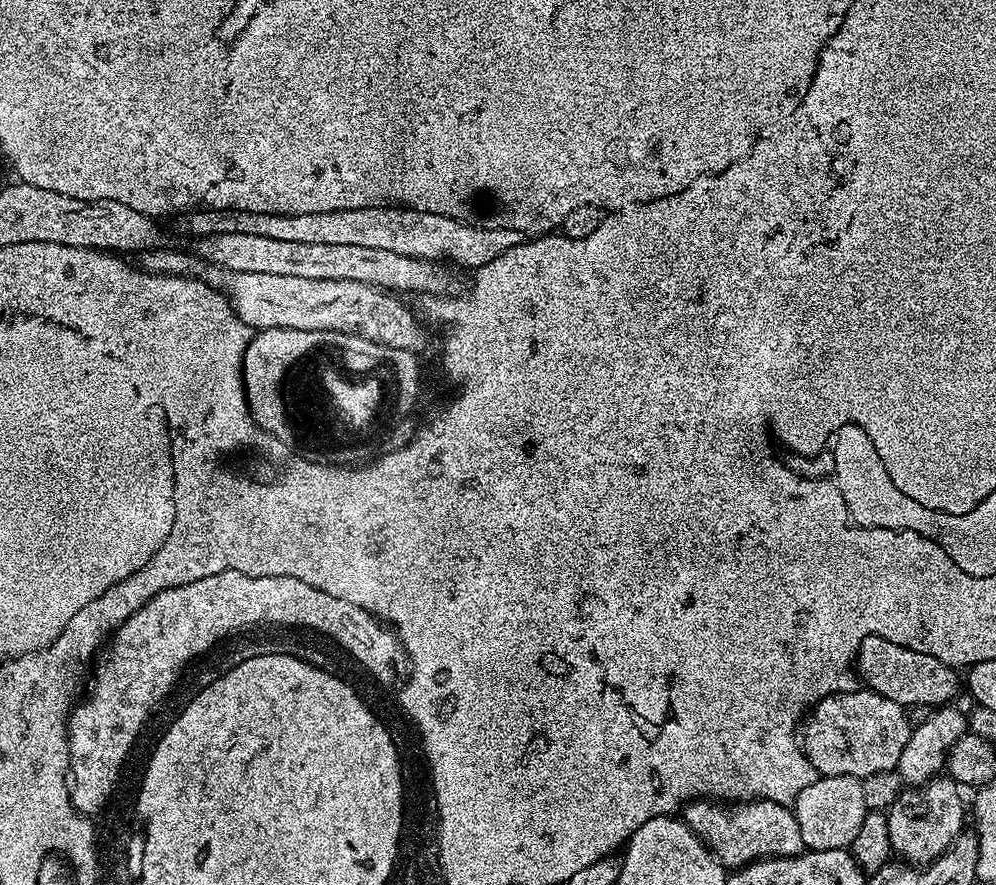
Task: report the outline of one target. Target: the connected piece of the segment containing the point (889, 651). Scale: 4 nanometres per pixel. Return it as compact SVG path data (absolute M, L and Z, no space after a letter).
M881 636L862 638L860 649L856 652L855 671L859 679L864 680L869 689L882 698L890 698L890 702L903 704L905 709L924 708L931 710L937 706L948 706L962 691L962 680L957 669L951 664L942 662L942 658L934 658L934 654L922 654L918 650L910 650L906 646L898 646L898 642L890 642Z

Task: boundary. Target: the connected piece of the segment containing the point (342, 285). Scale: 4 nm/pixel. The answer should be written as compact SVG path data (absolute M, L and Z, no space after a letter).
M175 246L166 248L152 248L143 253L138 260L139 267L146 272L162 274L163 276L191 276L200 280L211 288L219 289L228 298L228 303L234 306L234 315L242 322L246 322L253 330L266 328L288 328L293 332L308 330L313 334L322 331L350 332L360 335L363 340L381 343L384 347L419 349L420 339L424 336L424 328L418 317L412 313L408 304L403 304L399 295L386 292L382 288L375 288L362 282L314 282L314 278L286 278L282 274L242 274L241 272L227 272L213 264L201 260L191 251L179 252Z

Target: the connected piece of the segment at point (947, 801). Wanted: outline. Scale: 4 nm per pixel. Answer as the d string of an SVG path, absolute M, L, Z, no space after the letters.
M937 774L925 784L905 787L896 795L896 800L886 809L888 825L890 826L890 846L893 853L903 863L913 866L927 866L937 860L943 852L955 844L960 833L965 831L964 824L964 800L960 797L961 785L957 784L947 774Z

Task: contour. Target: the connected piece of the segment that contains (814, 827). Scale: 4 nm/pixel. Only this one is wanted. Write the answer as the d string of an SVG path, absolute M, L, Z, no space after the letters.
M820 776L794 801L796 821L802 830L805 849L814 852L848 848L869 810L862 798L862 783L855 776Z

